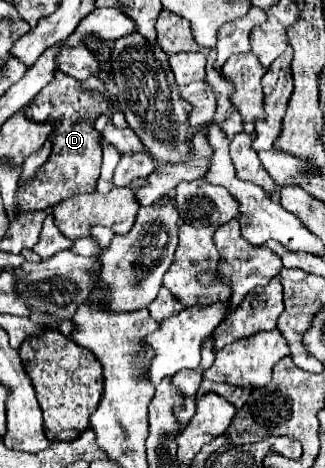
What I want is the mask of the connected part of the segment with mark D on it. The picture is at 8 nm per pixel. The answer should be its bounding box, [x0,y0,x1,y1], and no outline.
[17,72,109,212]

